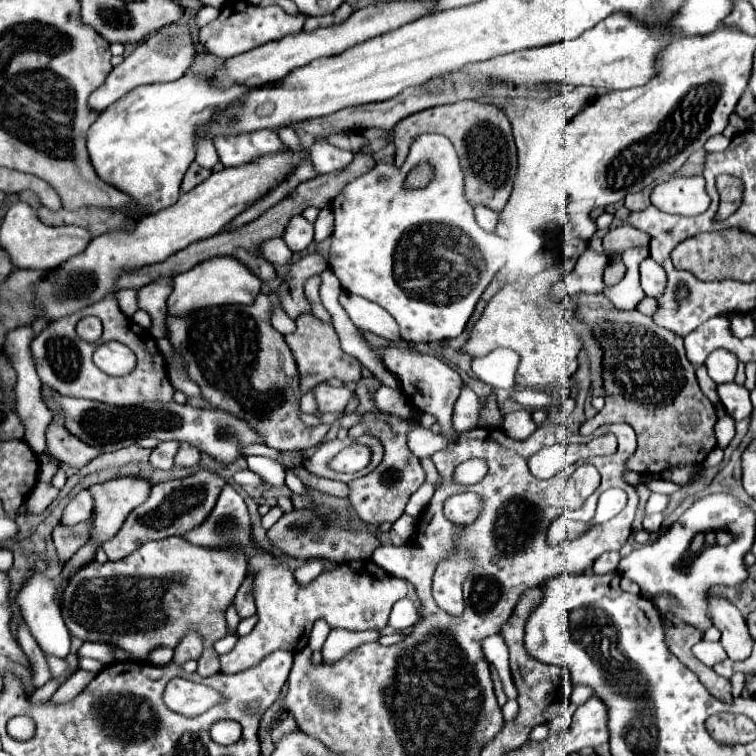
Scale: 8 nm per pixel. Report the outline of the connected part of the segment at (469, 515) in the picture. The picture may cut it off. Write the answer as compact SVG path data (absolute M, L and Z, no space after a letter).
M455 494L444 503L444 514L453 524L467 526L479 516L479 496L477 494Z

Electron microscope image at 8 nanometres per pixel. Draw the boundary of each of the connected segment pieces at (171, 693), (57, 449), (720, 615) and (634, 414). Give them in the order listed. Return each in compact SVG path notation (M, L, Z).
M173 678L165 688L165 704L187 716L203 714L219 702L219 692L203 684L189 682L185 678Z
M55 422L47 428L47 450L60 462L77 469L102 453L97 446L87 446L73 436L65 426L55 426Z
M707 594L707 608L709 608L709 618L715 628L721 630L721 644L729 658L733 660L745 660L751 656L751 636L745 624L745 618L741 612L725 598Z
M577 294L577 300L579 300L577 316L595 330L605 352L605 366L603 366L605 406L595 418L587 420L579 432L591 434L599 426L615 422L631 424L631 428L637 434L637 452L629 462L629 470L633 472L659 474L669 466L677 464L679 466L701 464L707 458L707 454L715 448L713 426L717 422L717 414L713 404L697 384L695 366L691 366L691 362L685 356L683 338L675 338L675 334L671 334L669 330L659 330L659 326L655 326L655 322L651 322L649 316L637 310L615 310L611 302L607 302L605 298L593 294Z

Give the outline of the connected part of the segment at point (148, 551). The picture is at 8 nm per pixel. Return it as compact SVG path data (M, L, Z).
M169 536L143 544L131 554L131 558L125 558L121 562L91 562L83 566L67 586L61 606L63 620L73 636L91 642L115 644L117 648L125 650L133 662L145 662L149 652L155 648L175 648L181 642L181 636L191 630L199 632L203 642L209 642L213 650L213 642L223 638L227 630L225 610L233 602L237 588L247 576L247 556L237 548L241 546L205 548L191 544L181 536Z

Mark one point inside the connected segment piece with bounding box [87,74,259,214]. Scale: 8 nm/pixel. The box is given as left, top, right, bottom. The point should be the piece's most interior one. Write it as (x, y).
(143, 144)

